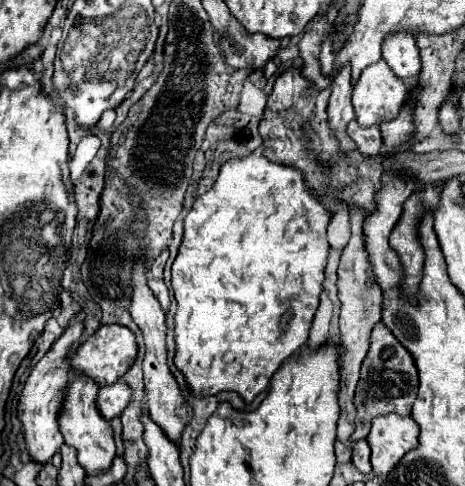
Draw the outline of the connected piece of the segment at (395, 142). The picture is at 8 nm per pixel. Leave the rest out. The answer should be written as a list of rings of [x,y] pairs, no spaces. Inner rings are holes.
[[[412,92],[404,100],[404,108],[400,110],[400,116],[396,120],[390,120],[388,124],[380,126],[384,136],[384,148],[382,154],[394,154],[394,148],[408,142],[414,134],[412,124]]]

